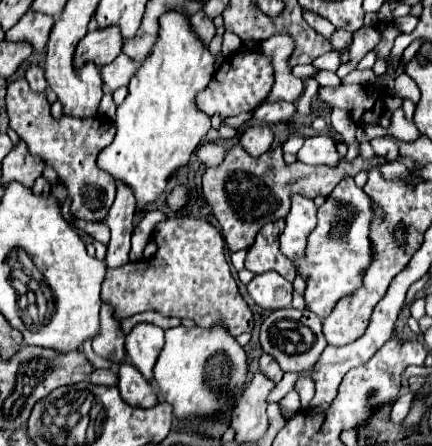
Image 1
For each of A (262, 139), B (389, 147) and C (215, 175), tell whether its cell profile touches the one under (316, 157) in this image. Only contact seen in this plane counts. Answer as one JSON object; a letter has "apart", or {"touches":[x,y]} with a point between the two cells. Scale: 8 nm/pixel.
{"A":"apart","B":"apart","C":{"touches":[320,164]}}

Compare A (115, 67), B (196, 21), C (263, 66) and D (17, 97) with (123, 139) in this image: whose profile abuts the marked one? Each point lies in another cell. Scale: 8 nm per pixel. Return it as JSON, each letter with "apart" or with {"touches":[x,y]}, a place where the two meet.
{"A":{"touches":[133,75]},"B":{"touches":[195,33]},"C":{"touches":[200,92]},"D":{"touches":[102,150]}}

